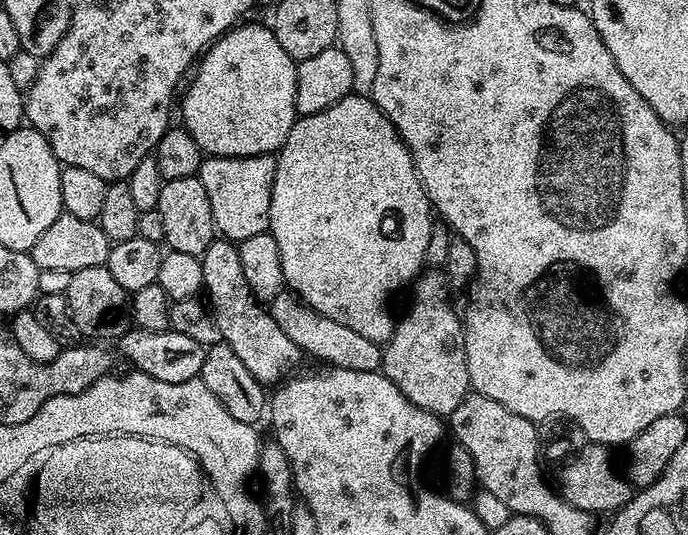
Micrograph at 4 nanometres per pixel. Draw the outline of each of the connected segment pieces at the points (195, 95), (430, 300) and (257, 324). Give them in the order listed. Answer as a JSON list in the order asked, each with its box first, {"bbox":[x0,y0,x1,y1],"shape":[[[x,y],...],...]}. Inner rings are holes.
[{"bbox":[178,22,298,156],"shape":[[[241,22],[235,28],[229,28],[219,40],[213,40],[210,47],[199,57],[198,63],[194,68],[194,75],[187,81],[186,87],[183,89],[184,101],[179,101],[178,116],[182,119],[182,127],[190,134],[190,138],[194,138],[194,142],[198,142],[201,153],[208,156],[266,156],[269,154],[279,153],[280,148],[286,142],[286,138],[290,134],[290,130],[294,126],[294,122],[298,119],[296,115],[296,65],[297,61],[293,60],[290,54],[286,54],[286,50],[282,50],[282,46],[278,43],[278,38],[273,34],[271,27],[267,23],[264,24],[248,24],[249,22]]]},{"bbox":[382,270,470,418],"shape":[[[424,270],[412,281],[408,309],[404,317],[396,320],[392,337],[383,345],[382,371],[414,406],[448,418],[469,395],[470,385],[462,316],[448,301],[448,280],[444,274],[440,270]]]},{"bbox":[200,239,302,386],"shape":[[[214,239],[200,261],[204,271],[203,291],[212,316],[216,319],[221,341],[228,344],[234,354],[238,354],[246,370],[250,370],[260,384],[276,386],[282,378],[291,377],[302,361],[301,350],[290,342],[290,338],[286,338],[286,334],[282,334],[271,311],[252,297],[250,286],[246,286],[246,274],[242,274],[242,260],[238,258],[237,245],[231,240]]]}]

